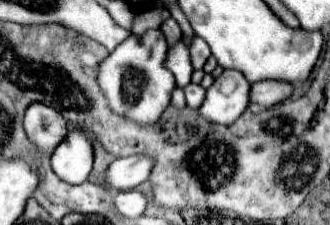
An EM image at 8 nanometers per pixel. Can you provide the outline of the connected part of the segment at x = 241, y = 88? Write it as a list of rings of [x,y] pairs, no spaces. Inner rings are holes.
[[[225,69],[205,93],[205,103],[197,109],[203,119],[217,125],[233,123],[249,105],[249,81],[239,73]]]

